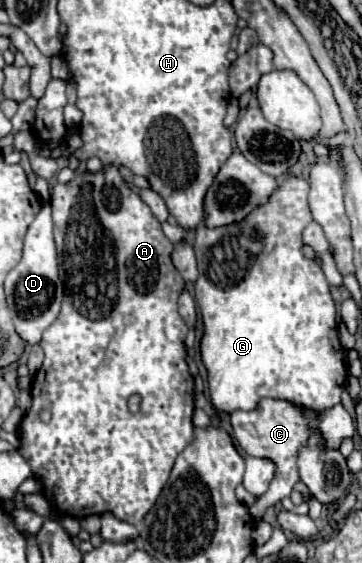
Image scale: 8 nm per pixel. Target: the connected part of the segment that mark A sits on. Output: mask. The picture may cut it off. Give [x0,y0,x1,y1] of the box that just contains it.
[19,165,195,525]

